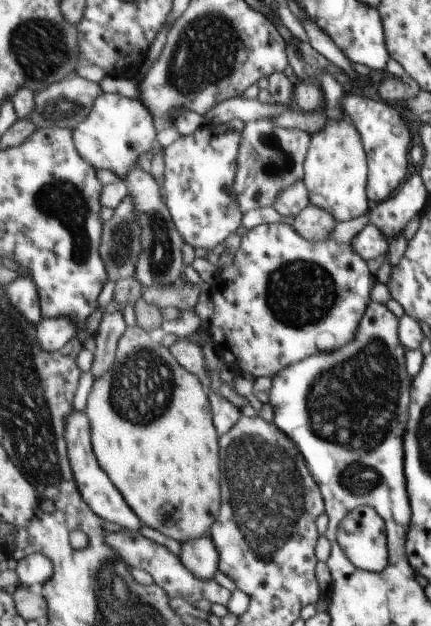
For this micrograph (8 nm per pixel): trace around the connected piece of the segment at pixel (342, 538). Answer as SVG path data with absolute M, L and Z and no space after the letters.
M357 506L343 516L335 530L338 546L344 551L344 556L357 568L366 572L380 572L386 564L387 540L385 524L376 511L369 506Z

